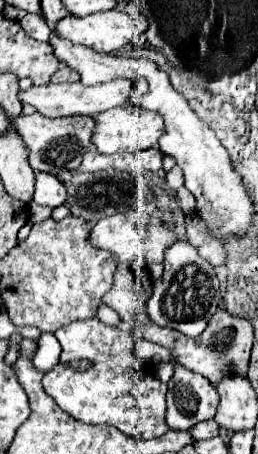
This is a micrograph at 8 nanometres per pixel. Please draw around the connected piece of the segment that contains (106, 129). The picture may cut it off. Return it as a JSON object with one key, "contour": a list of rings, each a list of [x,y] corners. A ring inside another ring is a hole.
{"contour":[[[124,105],[116,107],[110,111],[104,111],[94,117],[96,129],[92,135],[92,143],[100,153],[112,155],[112,153],[134,153],[134,151],[144,151],[150,147],[158,147],[158,139],[164,135],[164,119],[160,113],[146,111],[134,105]]]}

